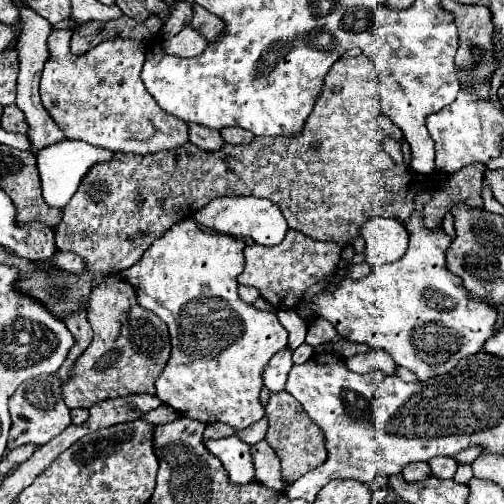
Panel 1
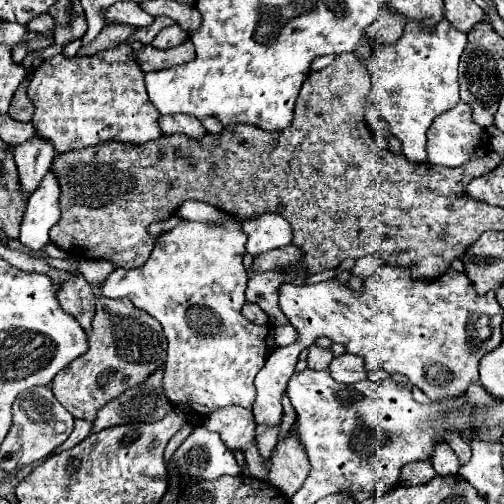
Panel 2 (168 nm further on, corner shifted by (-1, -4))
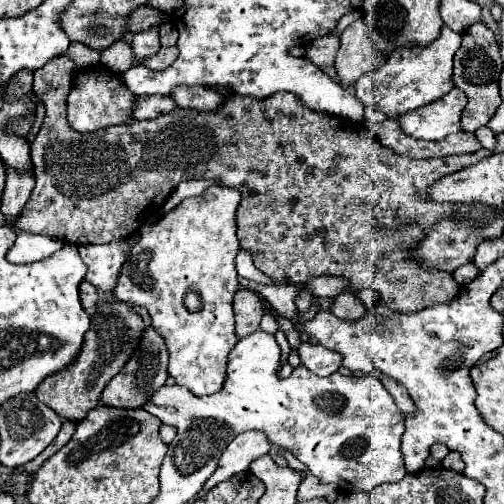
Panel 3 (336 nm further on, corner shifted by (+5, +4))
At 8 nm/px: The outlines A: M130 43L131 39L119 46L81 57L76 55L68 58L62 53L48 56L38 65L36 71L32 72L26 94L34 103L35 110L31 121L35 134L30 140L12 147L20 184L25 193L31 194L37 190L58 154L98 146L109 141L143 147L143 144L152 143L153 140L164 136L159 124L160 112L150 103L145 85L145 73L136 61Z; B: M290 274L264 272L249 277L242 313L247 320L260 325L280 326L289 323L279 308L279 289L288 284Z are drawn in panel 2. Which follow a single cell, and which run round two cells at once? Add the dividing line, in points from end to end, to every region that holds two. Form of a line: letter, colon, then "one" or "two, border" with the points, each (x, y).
A: two, border (35, 133), (49, 139), (58, 153)
B: two, border (245, 301), (254, 301), (268, 315), (271, 324)

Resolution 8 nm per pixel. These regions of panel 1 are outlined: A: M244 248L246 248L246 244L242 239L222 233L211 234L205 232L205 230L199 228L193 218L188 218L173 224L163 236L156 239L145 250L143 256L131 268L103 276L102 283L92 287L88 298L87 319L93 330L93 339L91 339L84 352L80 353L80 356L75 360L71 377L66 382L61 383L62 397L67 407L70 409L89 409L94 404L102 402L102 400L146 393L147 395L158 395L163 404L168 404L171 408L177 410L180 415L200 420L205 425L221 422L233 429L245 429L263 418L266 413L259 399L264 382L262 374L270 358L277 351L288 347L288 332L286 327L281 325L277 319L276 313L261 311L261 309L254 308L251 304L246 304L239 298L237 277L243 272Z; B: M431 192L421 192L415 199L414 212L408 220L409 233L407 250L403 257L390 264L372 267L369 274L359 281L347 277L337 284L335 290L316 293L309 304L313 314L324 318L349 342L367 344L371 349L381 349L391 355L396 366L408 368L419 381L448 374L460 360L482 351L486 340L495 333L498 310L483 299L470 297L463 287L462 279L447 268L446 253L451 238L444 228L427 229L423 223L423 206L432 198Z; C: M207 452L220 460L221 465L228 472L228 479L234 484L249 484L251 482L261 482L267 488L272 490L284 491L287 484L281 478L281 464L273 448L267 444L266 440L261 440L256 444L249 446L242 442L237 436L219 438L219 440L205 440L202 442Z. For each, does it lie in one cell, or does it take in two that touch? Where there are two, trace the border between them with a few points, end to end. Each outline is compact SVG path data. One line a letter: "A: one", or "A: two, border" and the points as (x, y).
A: two, border (118, 272), (134, 290), (136, 300), (167, 326), (171, 351), (154, 380), (155, 393)
B: one
C: two, border (250, 446), (250, 458), (255, 475), (254, 480)

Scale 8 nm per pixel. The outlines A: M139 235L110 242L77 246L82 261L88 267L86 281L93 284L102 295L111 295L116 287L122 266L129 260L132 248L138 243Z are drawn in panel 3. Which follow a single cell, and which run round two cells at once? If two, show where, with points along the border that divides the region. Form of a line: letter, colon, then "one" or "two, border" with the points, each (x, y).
A: one

